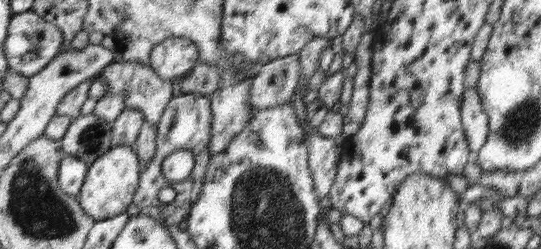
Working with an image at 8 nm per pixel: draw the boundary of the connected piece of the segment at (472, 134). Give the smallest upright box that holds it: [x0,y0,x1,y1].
[460,86,488,154]

